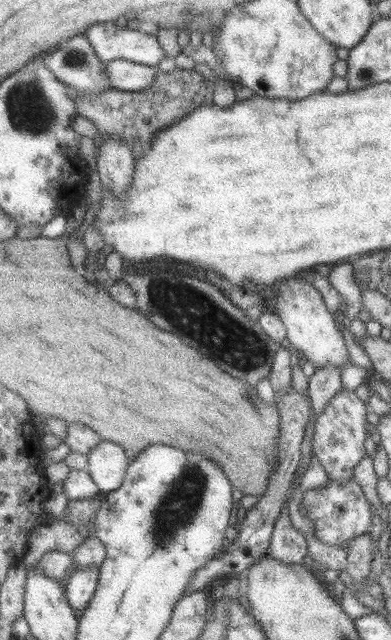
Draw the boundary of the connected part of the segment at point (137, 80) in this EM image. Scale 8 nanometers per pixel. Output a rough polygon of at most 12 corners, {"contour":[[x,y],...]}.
{"contour":[[127,59],[108,61],[112,88],[144,91],[157,67]]}

